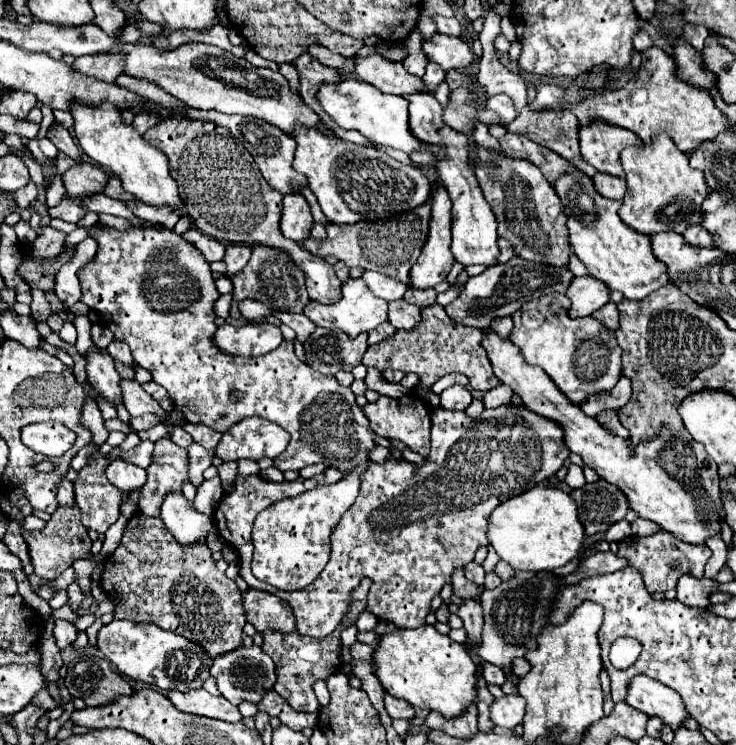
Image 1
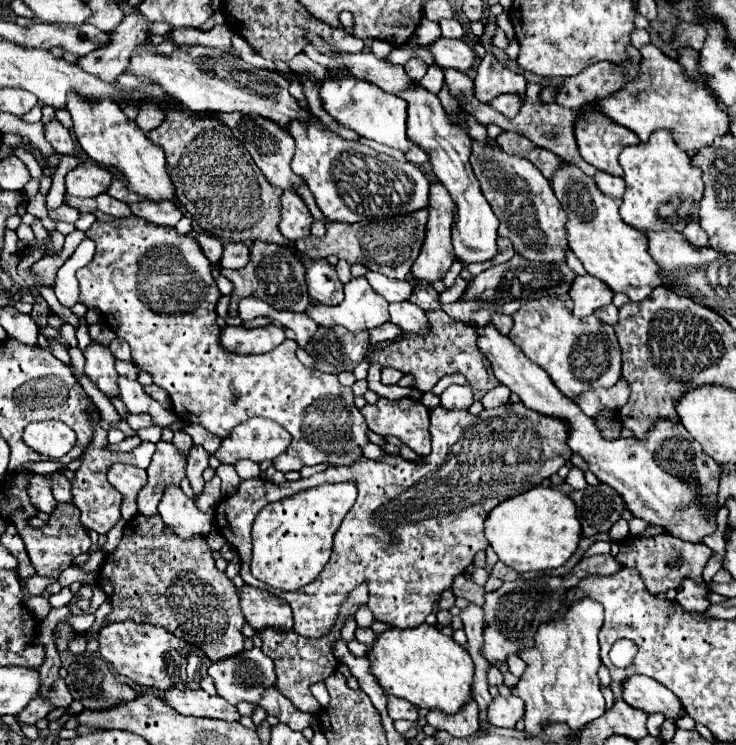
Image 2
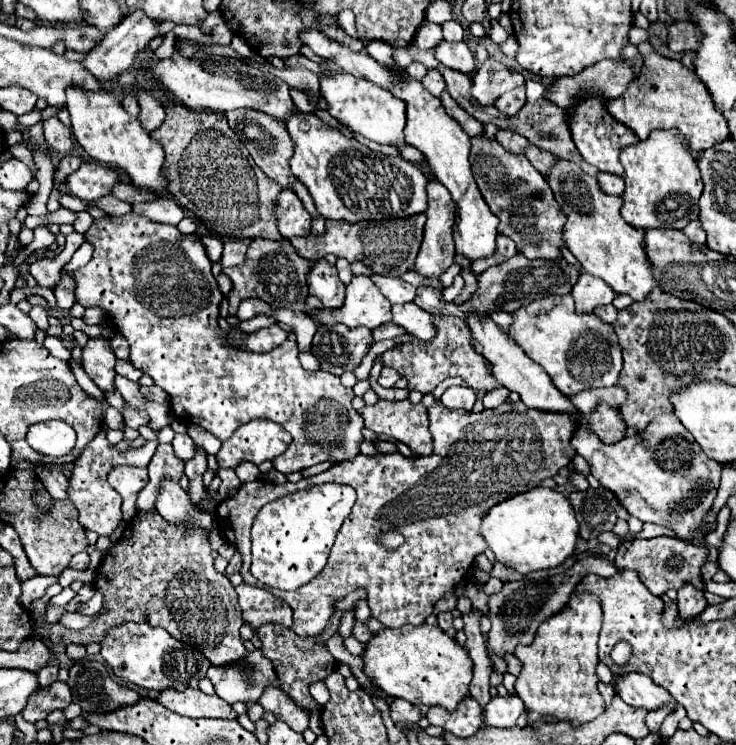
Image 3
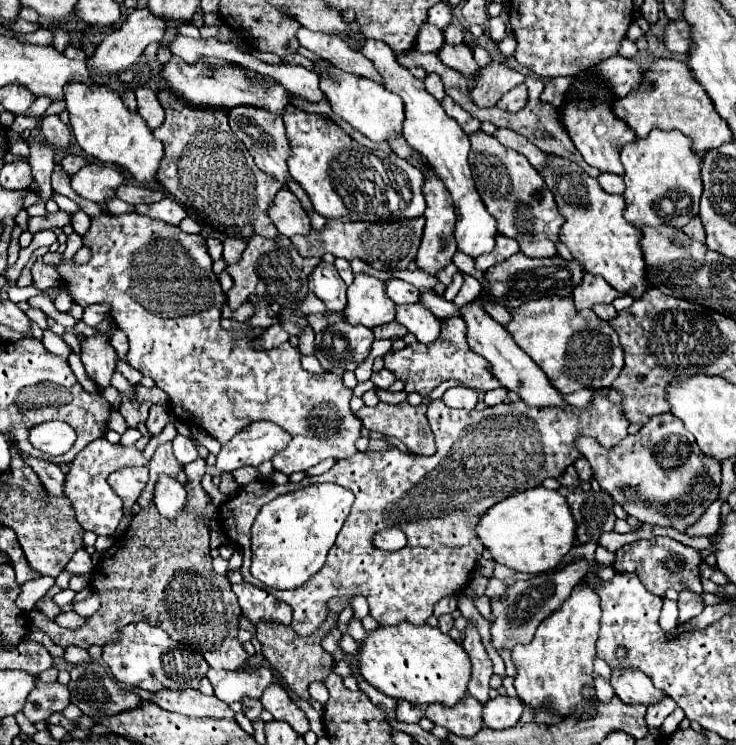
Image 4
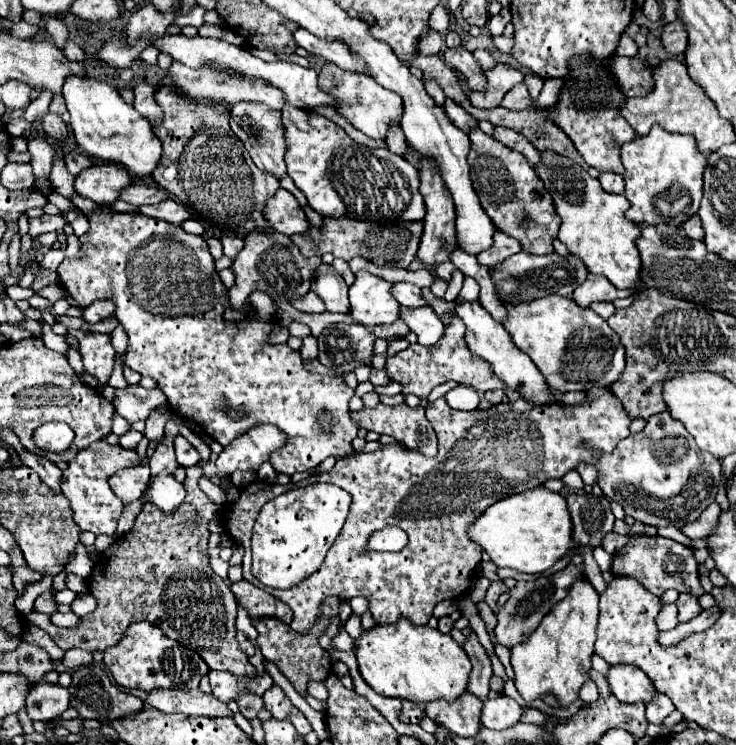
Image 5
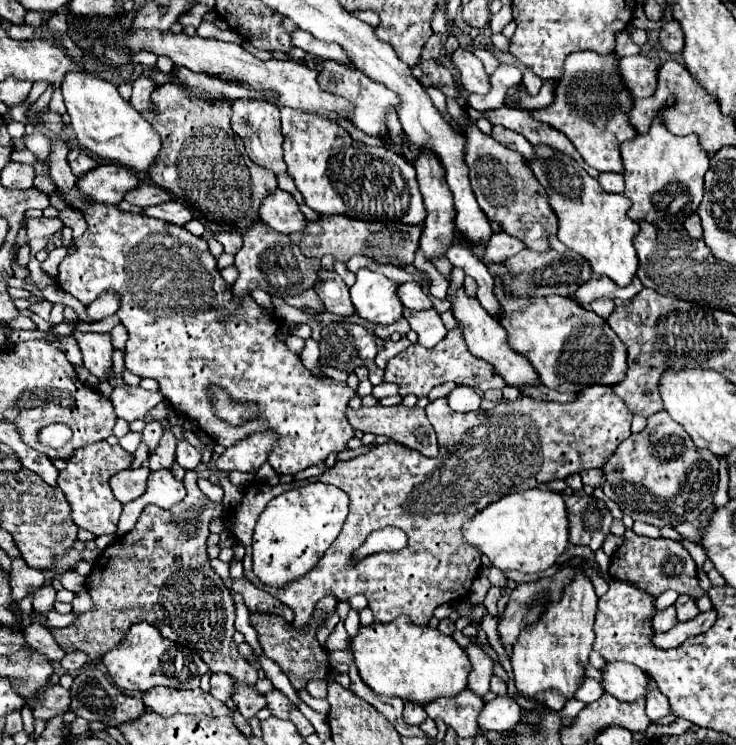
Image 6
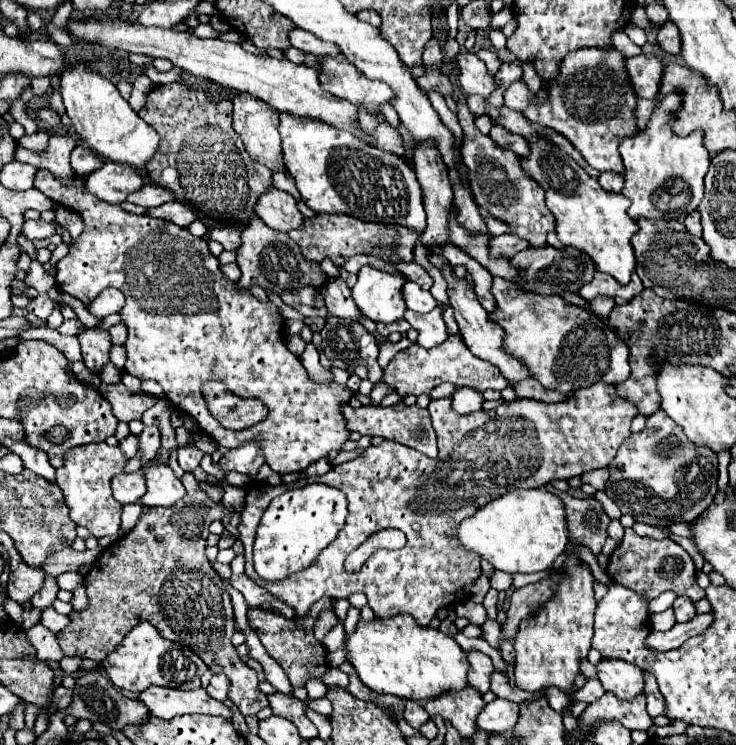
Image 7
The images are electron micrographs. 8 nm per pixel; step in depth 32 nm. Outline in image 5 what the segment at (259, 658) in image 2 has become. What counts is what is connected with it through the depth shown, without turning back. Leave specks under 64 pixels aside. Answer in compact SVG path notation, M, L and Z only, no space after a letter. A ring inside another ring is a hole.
M210 670L208 672L212 694L222 700L222 702L232 702L238 700L240 694L250 692L256 696L262 696L270 686L272 686L272 676L264 670L262 678L260 674L250 676L236 676L232 672L220 672L220 670Z

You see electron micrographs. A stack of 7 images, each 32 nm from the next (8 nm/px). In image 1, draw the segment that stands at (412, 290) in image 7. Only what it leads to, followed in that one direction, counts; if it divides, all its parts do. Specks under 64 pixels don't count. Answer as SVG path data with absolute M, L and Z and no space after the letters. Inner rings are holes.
M366 270L366 272L362 274L362 280L366 282L368 290L370 290L374 296L378 296L378 298L382 298L382 300L386 300L386 302L390 302L390 300L400 300L402 294L404 294L404 290L408 288L406 284L400 284L400 282L396 282L394 278L382 276L380 272L372 272L372 270Z

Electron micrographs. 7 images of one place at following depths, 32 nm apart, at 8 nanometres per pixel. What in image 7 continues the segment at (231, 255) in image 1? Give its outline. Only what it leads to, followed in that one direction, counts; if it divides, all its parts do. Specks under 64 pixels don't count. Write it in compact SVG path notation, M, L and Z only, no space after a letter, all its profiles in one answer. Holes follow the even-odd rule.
M234 228L212 230L212 232L210 232L210 238L216 240L216 242L220 242L220 244L224 246L224 250L232 250L232 252L236 252L236 250L240 248L240 244L242 244L242 240L240 240L240 232L234 230Z

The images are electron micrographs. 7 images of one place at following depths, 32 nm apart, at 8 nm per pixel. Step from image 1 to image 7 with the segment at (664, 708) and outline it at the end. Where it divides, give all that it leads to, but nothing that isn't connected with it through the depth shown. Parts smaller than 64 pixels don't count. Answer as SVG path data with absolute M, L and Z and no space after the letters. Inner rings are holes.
M602 660L598 664L598 678L600 678L604 690L612 692L620 700L634 700L636 696L644 694L644 672L638 666L630 664L630 662L624 662L624 660Z

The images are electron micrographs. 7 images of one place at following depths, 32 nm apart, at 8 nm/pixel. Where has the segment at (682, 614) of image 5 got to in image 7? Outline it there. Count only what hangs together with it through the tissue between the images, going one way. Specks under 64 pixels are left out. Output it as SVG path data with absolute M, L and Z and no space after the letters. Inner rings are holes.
M678 596L676 602L672 604L674 614L676 614L676 622L688 622L696 616L696 608L694 602L688 596Z

